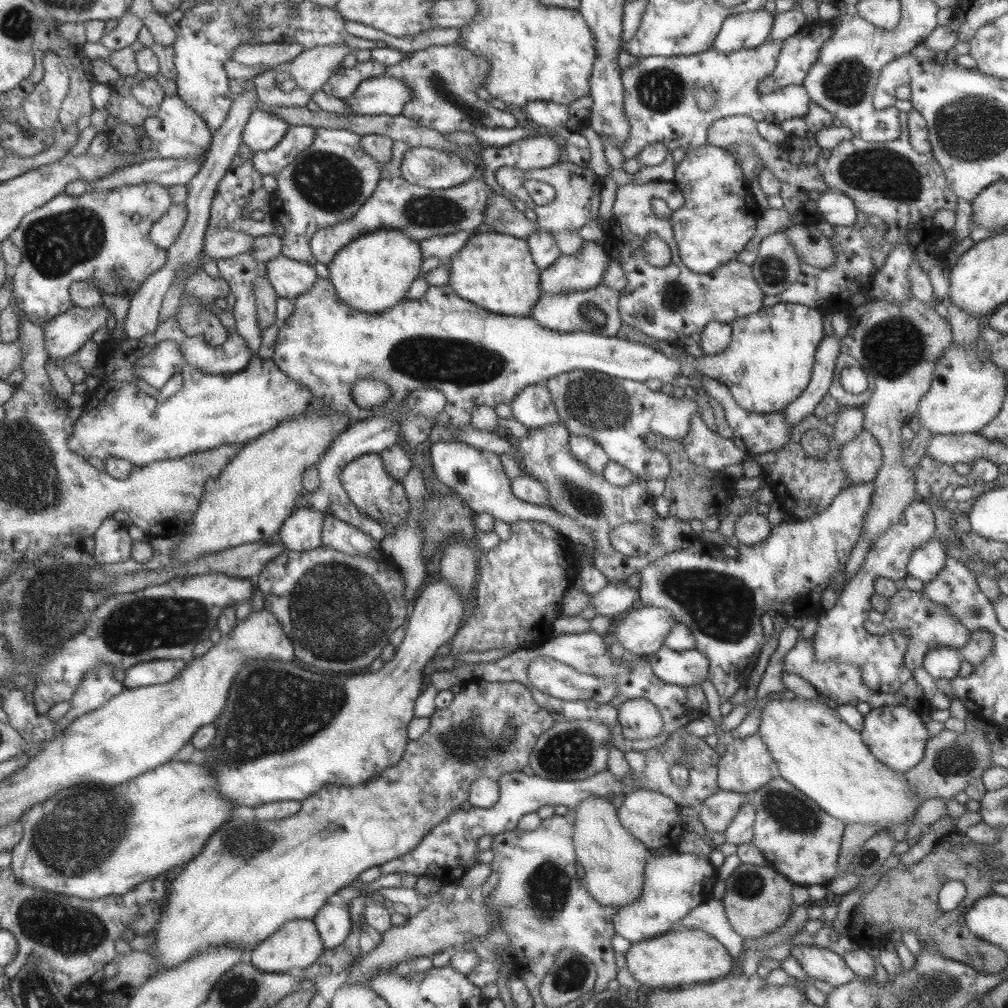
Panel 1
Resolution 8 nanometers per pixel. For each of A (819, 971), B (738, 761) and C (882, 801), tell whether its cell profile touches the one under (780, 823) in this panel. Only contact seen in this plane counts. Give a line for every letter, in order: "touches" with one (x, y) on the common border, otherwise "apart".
A: apart
B: touches (763, 784)
C: touches (811, 800)

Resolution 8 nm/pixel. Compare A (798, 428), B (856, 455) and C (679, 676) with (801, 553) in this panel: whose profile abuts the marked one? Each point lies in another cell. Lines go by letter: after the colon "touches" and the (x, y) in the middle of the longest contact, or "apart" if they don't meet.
A: touches (823, 508)
B: touches (858, 483)
C: touches (706, 659)

